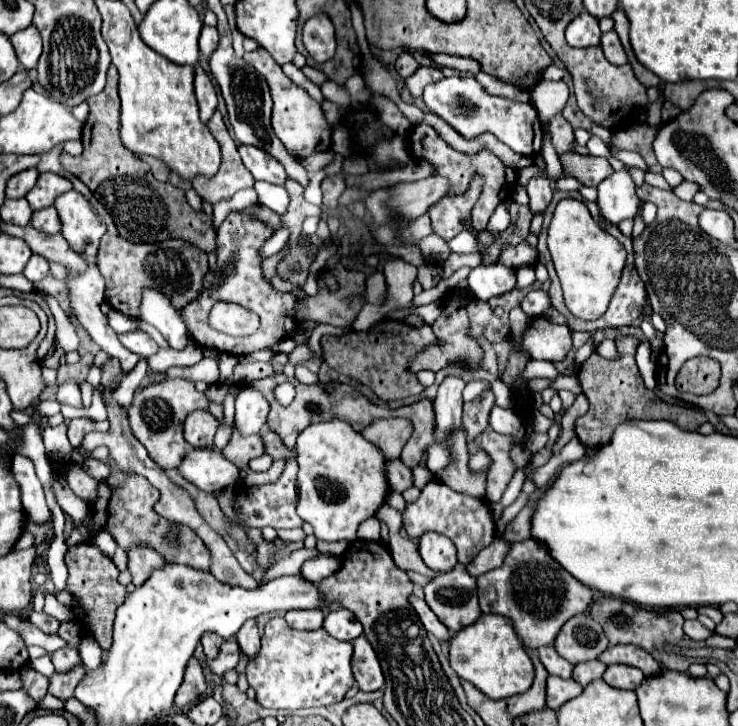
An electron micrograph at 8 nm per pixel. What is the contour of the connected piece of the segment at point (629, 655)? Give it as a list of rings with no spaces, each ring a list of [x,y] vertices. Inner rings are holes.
[[[611,645],[607,647],[607,651],[603,651],[603,655],[599,655],[599,661],[605,665],[621,663],[621,665],[637,667],[645,673],[645,677],[659,675],[661,671],[661,665],[649,653],[635,645]]]

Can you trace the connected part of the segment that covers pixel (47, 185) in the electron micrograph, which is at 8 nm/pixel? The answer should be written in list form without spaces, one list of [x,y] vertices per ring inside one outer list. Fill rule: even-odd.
[[[41,173],[35,187],[27,193],[25,199],[31,203],[33,211],[35,209],[45,209],[45,207],[51,207],[53,201],[69,189],[73,189],[69,179],[65,179],[57,173]]]

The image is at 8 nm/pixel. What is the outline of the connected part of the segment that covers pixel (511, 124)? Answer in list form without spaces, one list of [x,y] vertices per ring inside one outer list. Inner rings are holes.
[[[445,77],[443,81],[435,81],[425,87],[423,103],[431,113],[447,121],[465,139],[473,139],[489,131],[519,155],[535,157],[541,153],[543,131],[535,107],[529,103],[511,101],[507,97],[499,97],[491,93],[487,95],[487,91],[483,91],[483,85],[479,85],[475,77]]]

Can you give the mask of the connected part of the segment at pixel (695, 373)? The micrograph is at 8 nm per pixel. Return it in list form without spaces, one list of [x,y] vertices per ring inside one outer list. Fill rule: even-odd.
[[[693,357],[689,359],[677,379],[675,385],[679,391],[687,391],[693,395],[707,395],[719,387],[721,365],[711,357]]]

